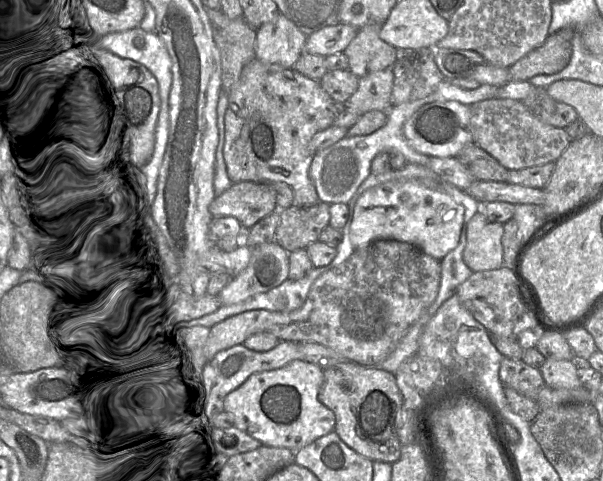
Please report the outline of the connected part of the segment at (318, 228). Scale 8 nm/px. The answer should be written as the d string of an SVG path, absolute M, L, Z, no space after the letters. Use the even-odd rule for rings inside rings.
M319 202L306 208L290 206L279 210L273 241L288 253L306 249L311 243L319 241L321 232L329 226L329 206Z

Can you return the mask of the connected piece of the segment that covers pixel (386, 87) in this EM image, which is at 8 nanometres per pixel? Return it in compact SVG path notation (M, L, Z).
M392 68L372 72L359 78L356 92L345 102L345 109L359 116L372 110L388 111L394 74Z

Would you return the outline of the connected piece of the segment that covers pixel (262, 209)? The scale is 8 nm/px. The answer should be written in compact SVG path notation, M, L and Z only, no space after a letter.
M241 182L232 184L209 206L213 218L233 217L246 230L277 211L275 192L270 184Z

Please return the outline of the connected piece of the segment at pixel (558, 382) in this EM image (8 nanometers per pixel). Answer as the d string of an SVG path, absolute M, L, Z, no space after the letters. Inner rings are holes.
M546 359L540 371L545 384L552 388L572 389L582 386L575 360Z

